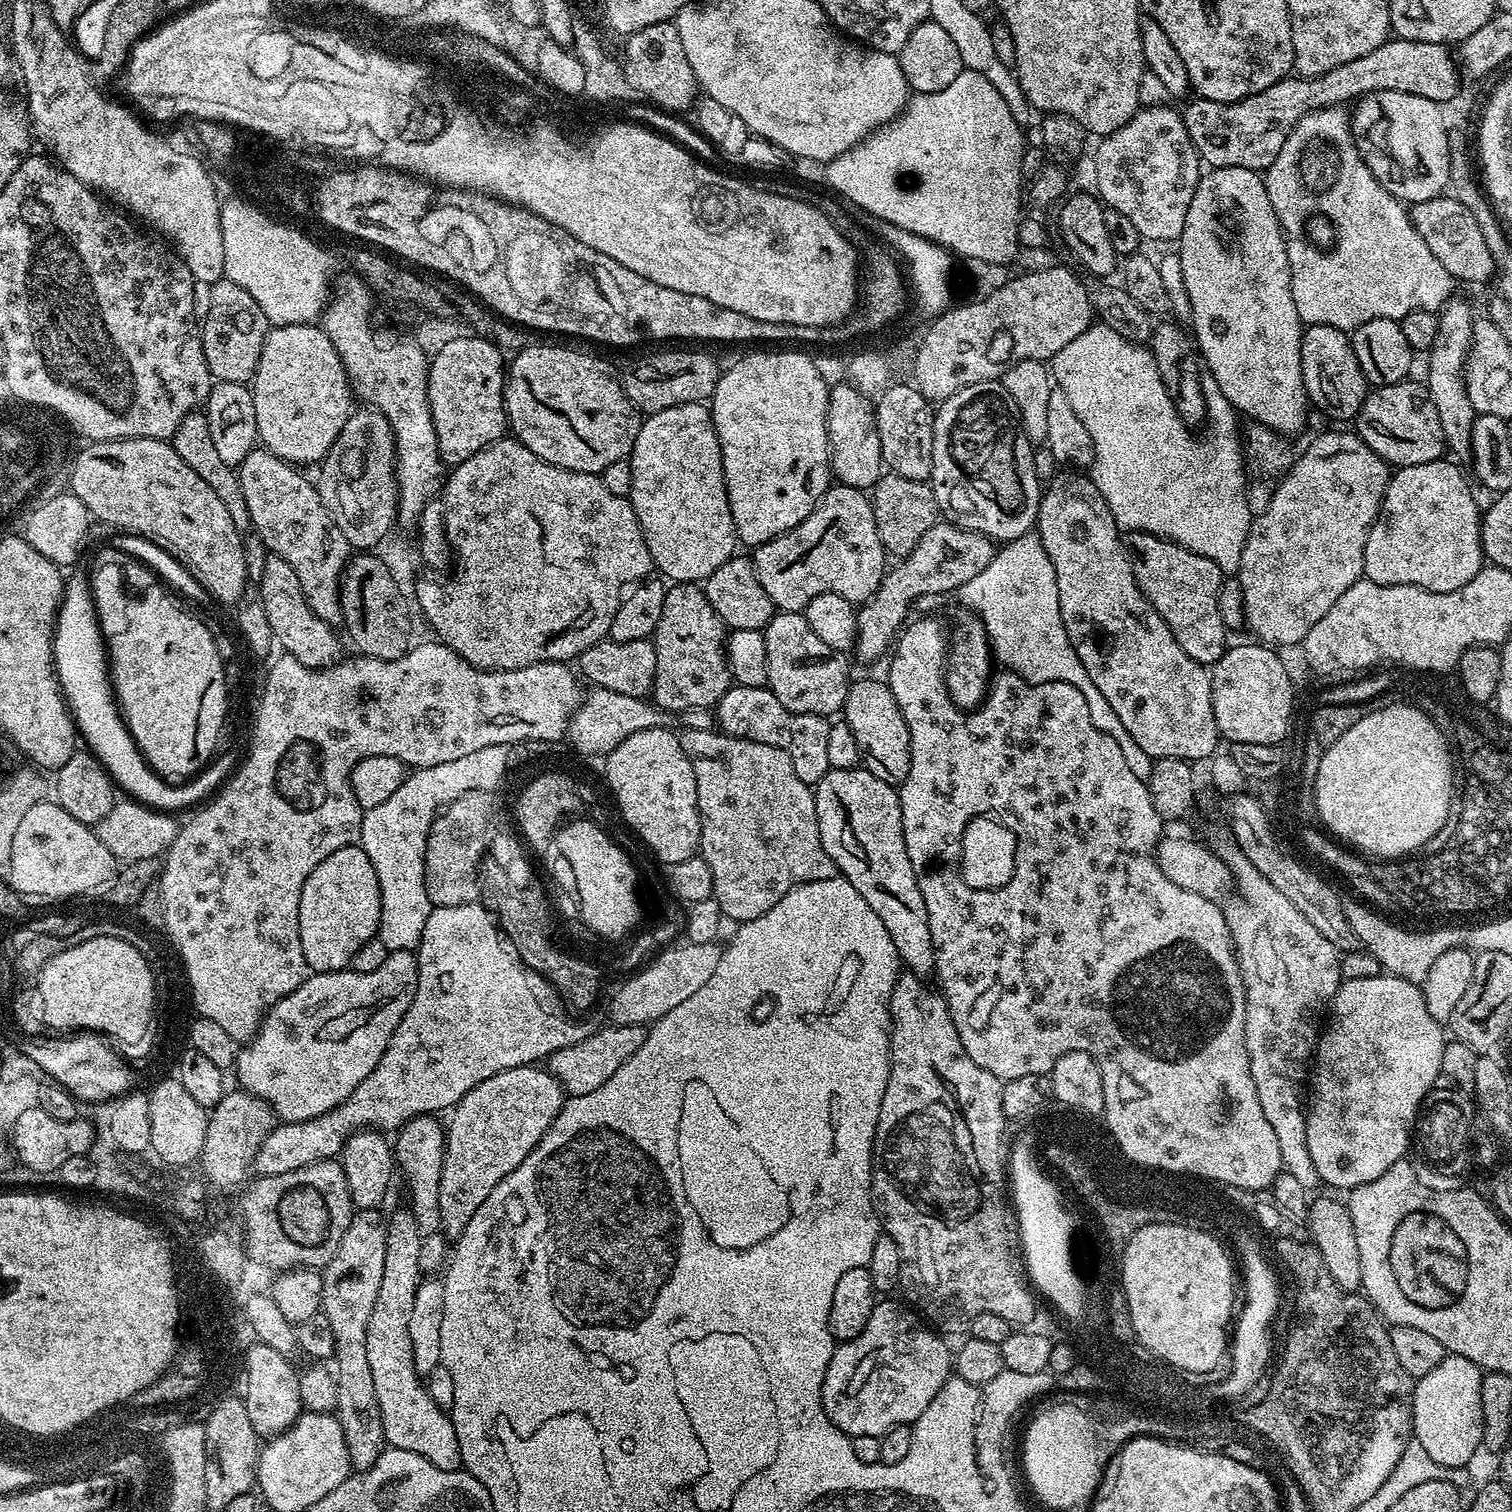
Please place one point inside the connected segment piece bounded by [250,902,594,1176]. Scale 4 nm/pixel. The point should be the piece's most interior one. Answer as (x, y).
(473, 1014)

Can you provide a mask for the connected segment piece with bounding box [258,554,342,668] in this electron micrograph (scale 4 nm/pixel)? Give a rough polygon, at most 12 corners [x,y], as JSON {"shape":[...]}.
{"shape":[[265,555],[258,601],[275,643],[307,668],[341,659],[290,562]]}

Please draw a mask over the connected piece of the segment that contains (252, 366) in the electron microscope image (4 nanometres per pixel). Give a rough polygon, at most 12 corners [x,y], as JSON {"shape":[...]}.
{"shape":[[207,292],[200,329],[219,383],[253,379],[270,331],[250,292]]}

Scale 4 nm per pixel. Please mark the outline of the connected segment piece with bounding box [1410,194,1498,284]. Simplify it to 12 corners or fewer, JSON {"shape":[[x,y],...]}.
{"shape":[[1462,202],[1411,205],[1412,227],[1457,281],[1498,265]]}

